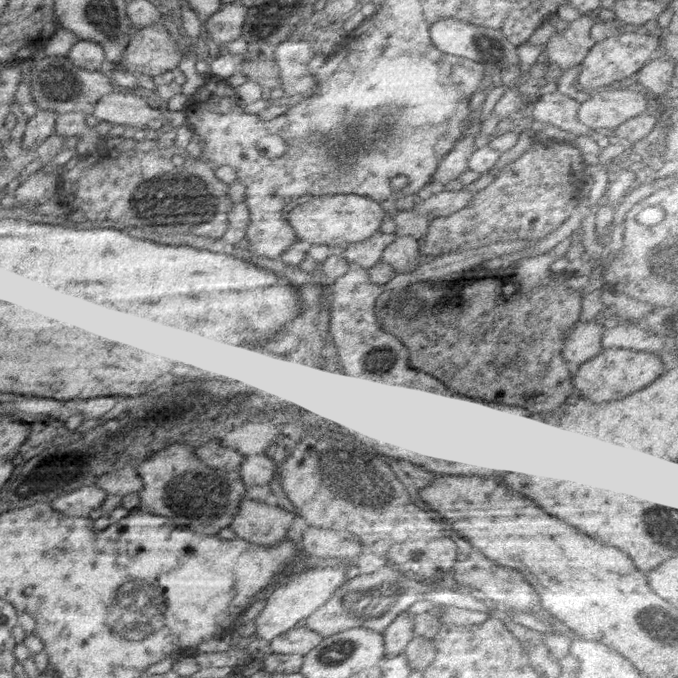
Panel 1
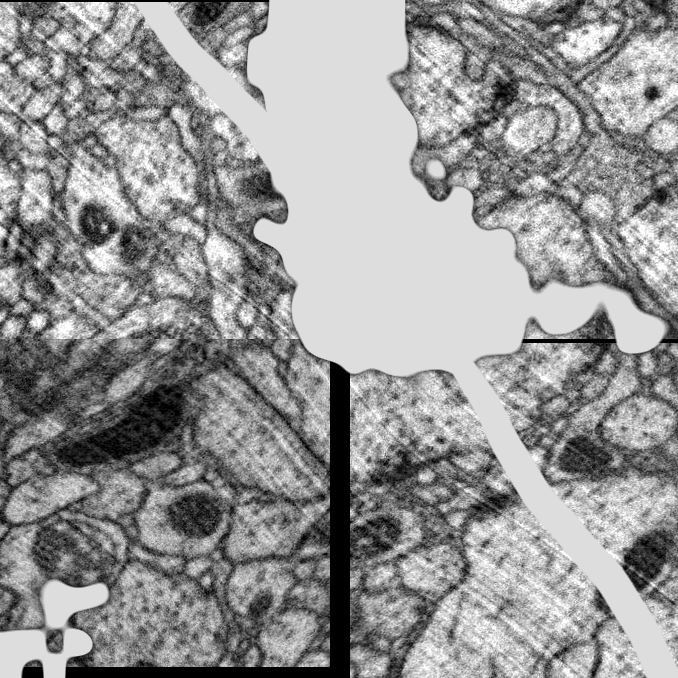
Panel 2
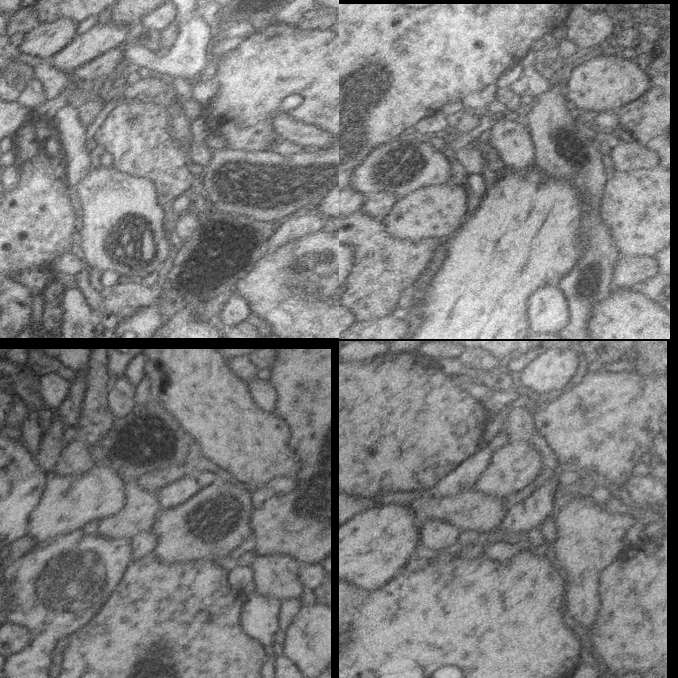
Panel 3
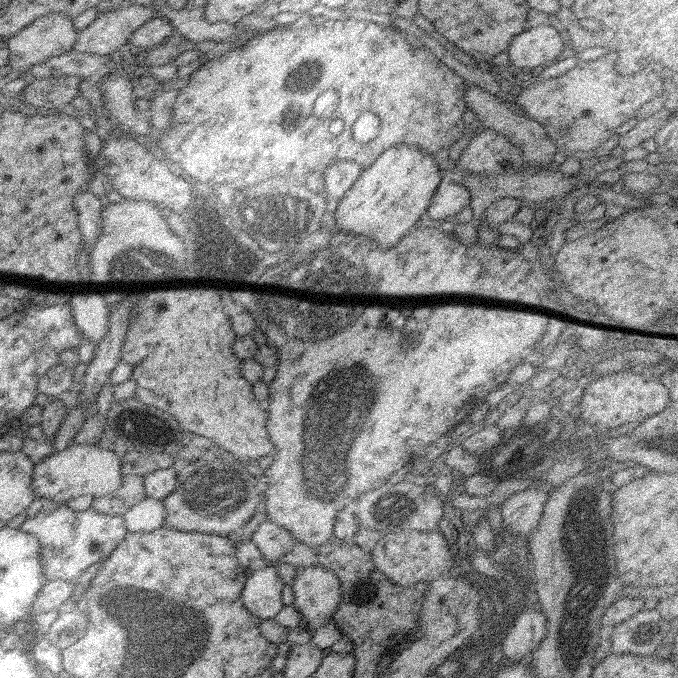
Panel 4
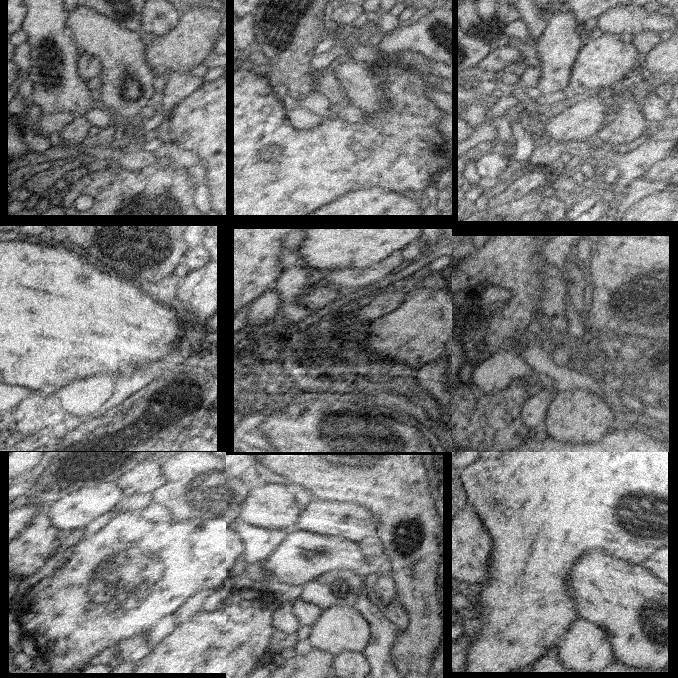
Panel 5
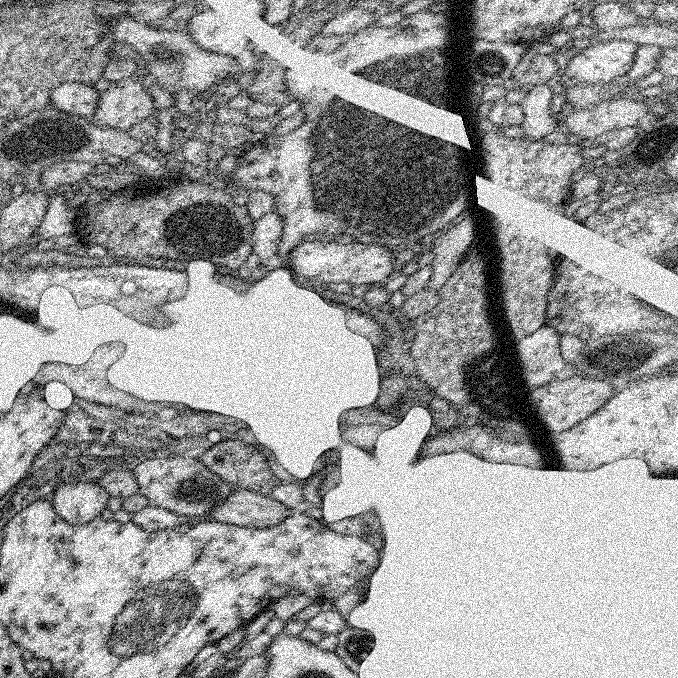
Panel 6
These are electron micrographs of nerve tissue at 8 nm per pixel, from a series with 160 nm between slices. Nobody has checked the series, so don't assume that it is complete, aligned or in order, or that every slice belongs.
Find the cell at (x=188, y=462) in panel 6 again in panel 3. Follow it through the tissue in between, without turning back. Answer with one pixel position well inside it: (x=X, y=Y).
(x=217, y=520)

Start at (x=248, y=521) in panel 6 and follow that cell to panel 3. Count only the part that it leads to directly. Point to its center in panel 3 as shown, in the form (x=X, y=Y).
(x=333, y=294)

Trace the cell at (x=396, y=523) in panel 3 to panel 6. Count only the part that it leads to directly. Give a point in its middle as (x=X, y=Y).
(x=360, y=263)

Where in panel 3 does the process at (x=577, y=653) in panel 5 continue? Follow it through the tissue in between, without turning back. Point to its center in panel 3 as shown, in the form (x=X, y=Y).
(x=549, y=310)

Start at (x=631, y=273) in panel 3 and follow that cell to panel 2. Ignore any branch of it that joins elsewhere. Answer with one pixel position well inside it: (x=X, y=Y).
(x=677, y=589)

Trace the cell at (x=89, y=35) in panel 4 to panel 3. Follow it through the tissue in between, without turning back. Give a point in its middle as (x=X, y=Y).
(x=102, y=38)

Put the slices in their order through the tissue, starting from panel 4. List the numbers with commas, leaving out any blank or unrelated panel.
4, 3, 2, 5, 1, 6

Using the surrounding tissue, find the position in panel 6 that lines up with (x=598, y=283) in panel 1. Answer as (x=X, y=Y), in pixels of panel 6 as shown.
(x=549, y=323)

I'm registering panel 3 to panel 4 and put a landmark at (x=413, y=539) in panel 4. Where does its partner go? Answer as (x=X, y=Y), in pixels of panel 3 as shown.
(x=415, y=195)

